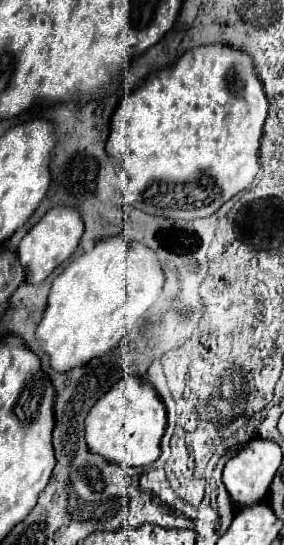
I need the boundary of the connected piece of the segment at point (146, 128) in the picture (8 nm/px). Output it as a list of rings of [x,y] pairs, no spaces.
[[[200,45],[194,49],[188,49],[176,65],[168,67],[168,69],[160,69],[156,73],[152,73],[144,85],[139,86],[132,93],[125,95],[110,120],[110,137],[106,141],[106,151],[108,155],[112,155],[120,165],[122,165],[122,177],[124,182],[118,185],[122,205],[130,205],[136,207],[144,213],[150,215],[162,215],[162,217],[170,217],[170,219],[200,219],[200,217],[208,217],[214,211],[218,211],[230,197],[238,195],[240,191],[244,191],[256,177],[260,163],[258,163],[258,149],[260,149],[260,137],[262,137],[262,127],[268,115],[268,101],[262,89],[262,83],[256,75],[254,63],[250,59],[250,55],[246,55],[244,51],[232,49],[228,45]]]

